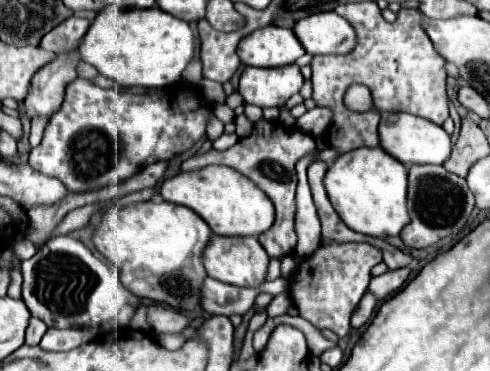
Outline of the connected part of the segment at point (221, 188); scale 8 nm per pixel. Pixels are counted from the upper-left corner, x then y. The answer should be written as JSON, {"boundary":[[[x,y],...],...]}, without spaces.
{"boundary":[[[212,165],[192,173],[178,173],[162,183],[160,193],[164,201],[184,205],[196,211],[210,225],[214,235],[260,237],[274,223],[272,201],[256,185],[252,185],[250,179],[224,165]]]}

